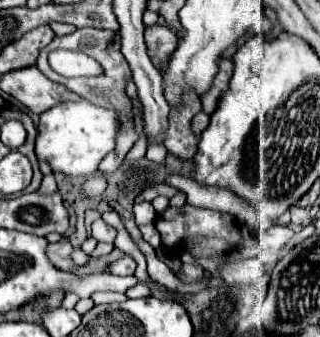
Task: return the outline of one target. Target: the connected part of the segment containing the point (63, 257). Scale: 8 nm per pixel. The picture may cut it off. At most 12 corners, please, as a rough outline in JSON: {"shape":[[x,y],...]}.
{"shape":[[67,239],[47,245],[47,257],[57,269],[75,269]]}

